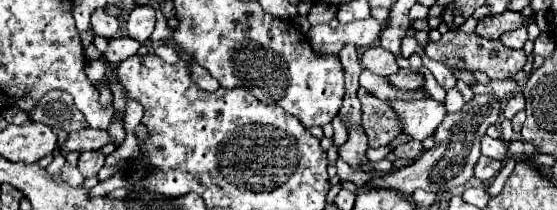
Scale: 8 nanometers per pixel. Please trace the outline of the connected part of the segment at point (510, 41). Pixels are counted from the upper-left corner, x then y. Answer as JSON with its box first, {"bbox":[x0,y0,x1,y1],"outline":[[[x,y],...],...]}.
{"bbox":[500,26,528,48],"outline":[[[520,26],[512,32],[504,32],[504,36],[500,36],[502,44],[506,44],[508,48],[522,48],[524,42],[528,38],[528,32],[526,32],[526,26]]]}

